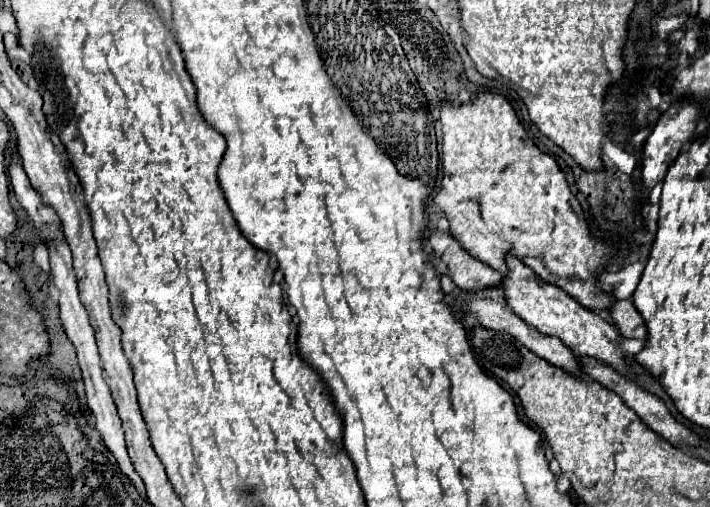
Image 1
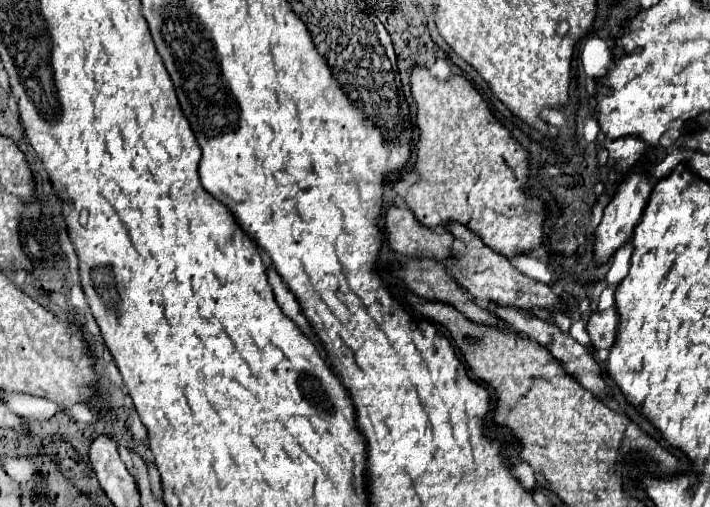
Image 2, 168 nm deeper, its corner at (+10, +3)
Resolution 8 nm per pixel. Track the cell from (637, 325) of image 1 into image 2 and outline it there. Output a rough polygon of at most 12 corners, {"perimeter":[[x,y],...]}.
{"perimeter":[[616,307],[592,313],[586,329],[596,349],[614,345]]}

